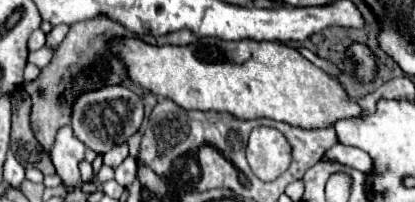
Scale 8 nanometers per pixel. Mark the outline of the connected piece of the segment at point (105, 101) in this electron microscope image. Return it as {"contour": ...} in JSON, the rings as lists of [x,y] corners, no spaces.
{"contour":[[[105,86],[101,90],[93,90],[77,98],[73,106],[71,126],[77,138],[81,138],[81,142],[87,148],[95,150],[97,154],[105,154],[105,150],[111,150],[115,144],[121,144],[131,134],[135,134],[137,128],[141,126],[141,120],[143,120],[143,102],[133,90],[125,86]]]}

